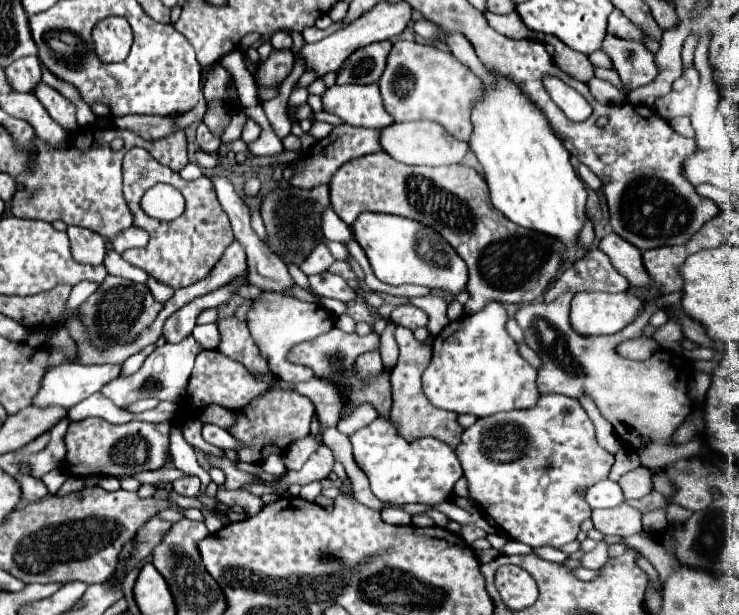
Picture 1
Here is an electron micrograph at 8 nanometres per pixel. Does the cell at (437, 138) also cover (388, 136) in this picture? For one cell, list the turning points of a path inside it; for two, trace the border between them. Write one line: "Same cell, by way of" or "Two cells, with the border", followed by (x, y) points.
Same cell, by way of (412, 139)

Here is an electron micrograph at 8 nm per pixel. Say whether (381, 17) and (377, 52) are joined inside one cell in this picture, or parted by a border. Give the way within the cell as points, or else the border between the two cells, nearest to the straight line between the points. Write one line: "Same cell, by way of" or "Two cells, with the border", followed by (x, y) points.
Two cells, with the border (337, 72), (355, 51), (371, 43), (393, 40)

